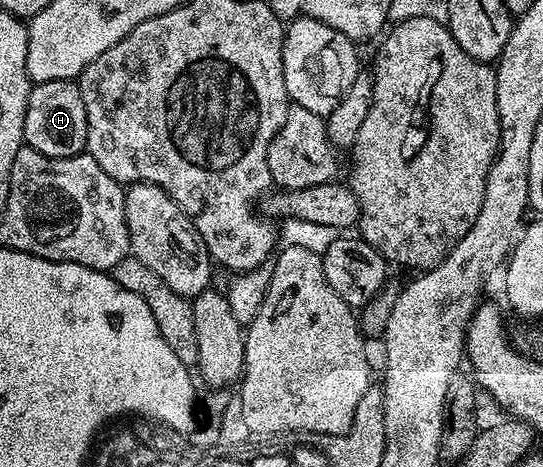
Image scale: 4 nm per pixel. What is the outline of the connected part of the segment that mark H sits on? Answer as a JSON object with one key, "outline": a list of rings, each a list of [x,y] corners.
{"outline":[[[71,80],[33,84],[27,98],[24,143],[39,150],[39,154],[63,158],[82,155],[86,151],[86,142],[87,110],[83,106],[80,87]]]}

